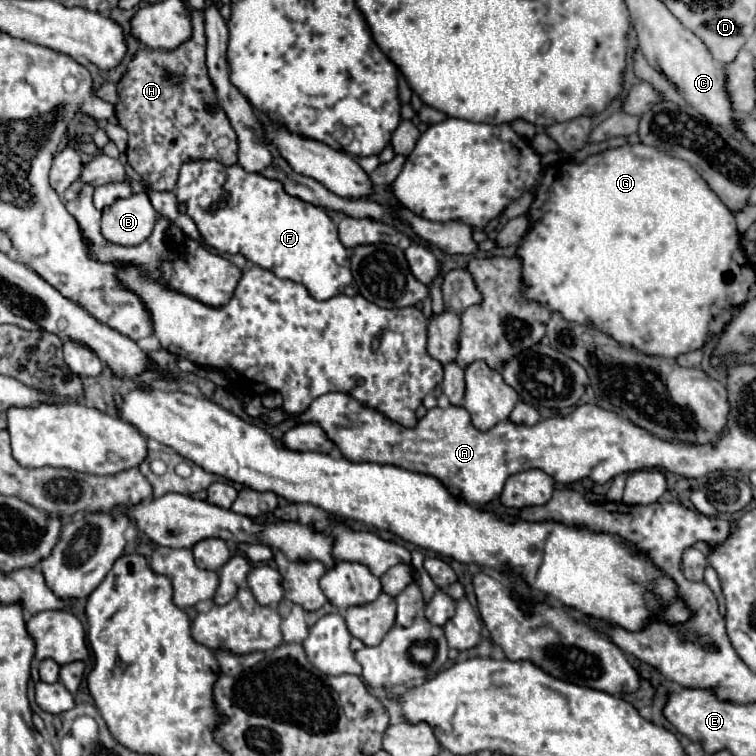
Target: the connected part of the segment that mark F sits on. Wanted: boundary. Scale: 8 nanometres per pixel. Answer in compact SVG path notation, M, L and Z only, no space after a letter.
M209 159L189 161L183 165L179 173L177 203L187 205L187 215L195 221L205 243L209 243L211 247L223 253L231 253L231 255L241 253L247 261L259 265L261 269L267 269L281 279L291 279L295 283L305 285L317 301L325 301L335 295L341 295L345 287L351 283L349 257L347 257L347 249L339 241L337 225L329 219L329 215L321 207L315 207L297 197L287 195L283 191L283 185L275 179L267 179L257 173L247 173L239 165L225 167L223 163L209 161Z

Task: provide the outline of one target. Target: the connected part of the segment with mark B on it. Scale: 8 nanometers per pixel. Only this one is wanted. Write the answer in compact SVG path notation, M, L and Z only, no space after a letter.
M139 191L103 209L101 233L109 243L135 247L151 235L157 219L159 215L151 207L147 193Z

